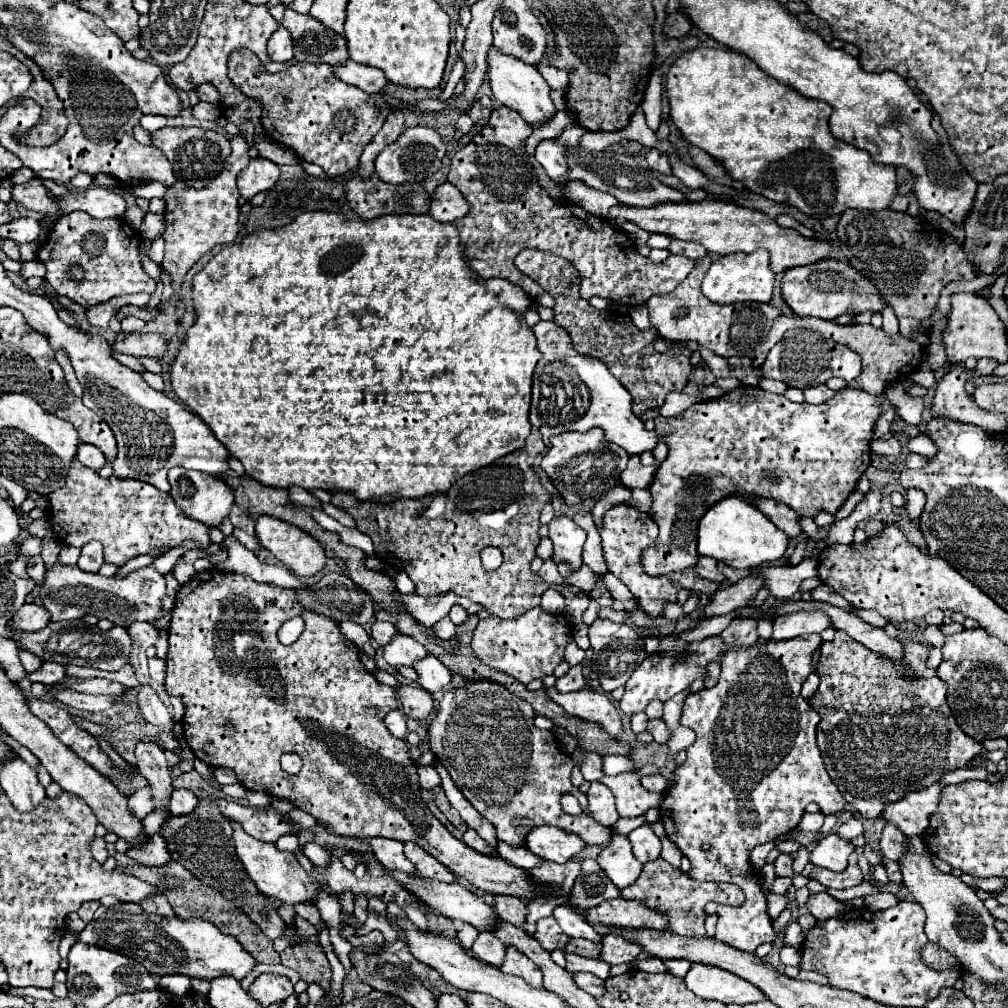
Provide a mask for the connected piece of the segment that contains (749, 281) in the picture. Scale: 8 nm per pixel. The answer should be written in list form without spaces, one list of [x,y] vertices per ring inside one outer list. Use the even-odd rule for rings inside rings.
[[[756,250],[750,254],[738,252],[722,256],[712,262],[708,274],[702,282],[702,292],[710,302],[734,304],[734,302],[768,302],[772,296],[776,274],[770,268],[770,258],[766,250]]]

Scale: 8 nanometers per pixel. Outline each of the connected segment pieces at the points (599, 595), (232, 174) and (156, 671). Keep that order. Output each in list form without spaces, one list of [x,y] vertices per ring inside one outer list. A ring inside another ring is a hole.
[[[594,574],[594,576],[596,576],[596,586],[594,586],[594,590],[590,592],[590,598],[596,600],[600,606],[612,606],[612,596],[610,596],[606,584],[604,584],[602,574]]]
[[[234,134],[234,136],[230,136],[230,142],[232,142],[232,154],[230,154],[230,160],[226,160],[226,168],[206,188],[196,190],[196,188],[186,186],[184,182],[176,182],[164,194],[164,200],[166,200],[166,212],[164,212],[166,254],[164,254],[162,266],[172,274],[174,290],[182,284],[186,272],[208,250],[212,250],[216,244],[228,244],[228,242],[236,240],[238,216],[240,216],[240,208],[238,208],[240,194],[236,192],[236,176],[250,162],[250,156],[248,156],[250,144],[246,140],[246,134]]]
[[[156,657],[149,658],[148,667],[150,672],[150,677],[154,681],[163,683],[166,677],[166,660],[159,659]]]

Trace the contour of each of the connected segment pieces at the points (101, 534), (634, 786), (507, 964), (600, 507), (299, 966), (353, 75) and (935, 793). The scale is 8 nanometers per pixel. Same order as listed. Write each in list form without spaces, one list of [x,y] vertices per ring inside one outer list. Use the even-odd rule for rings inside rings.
[[[78,460],[70,466],[66,484],[48,494],[48,500],[54,534],[64,544],[82,548],[88,540],[98,540],[104,546],[104,560],[116,566],[124,566],[136,556],[152,554],[162,548],[178,548],[186,540],[200,542],[202,546],[210,544],[210,528],[182,516],[168,492],[140,480],[122,480],[114,476],[100,478]]]
[[[626,772],[620,776],[604,776],[602,782],[610,786],[616,796],[616,810],[624,818],[634,818],[644,814],[648,808],[658,808],[662,794],[652,794],[642,788],[636,772]]]
[[[508,948],[500,970],[506,972],[506,974],[514,974],[514,976],[524,978],[532,988],[542,988],[542,972],[540,972],[540,968],[528,956],[518,952],[516,948]]]
[[[616,486],[614,490],[610,490],[606,496],[602,496],[602,500],[596,502],[594,510],[592,510],[592,518],[596,528],[602,528],[602,516],[608,508],[616,506],[616,504],[630,504],[630,488],[626,486]]]
[[[296,916],[294,928],[300,942],[280,952],[282,964],[296,970],[304,982],[318,982],[324,990],[328,990],[332,972],[326,954],[318,942],[316,928],[300,916]]]
[[[348,60],[344,66],[334,66],[334,72],[342,82],[358,86],[368,94],[384,92],[384,86],[388,84],[386,76],[382,76],[382,72],[378,72],[378,68],[356,64],[352,60]]]
[[[932,784],[926,790],[910,792],[894,804],[886,804],[880,818],[886,824],[894,824],[906,836],[922,836],[928,826],[930,814],[934,814],[938,806],[940,790],[940,784]]]

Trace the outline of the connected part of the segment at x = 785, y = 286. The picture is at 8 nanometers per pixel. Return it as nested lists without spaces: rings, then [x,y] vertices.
[[[822,260],[812,266],[798,266],[786,270],[782,276],[782,298],[798,316],[812,316],[822,320],[836,320],[842,314],[860,314],[866,310],[880,312],[886,302],[880,298],[872,282],[858,274],[850,264],[836,260]]]

